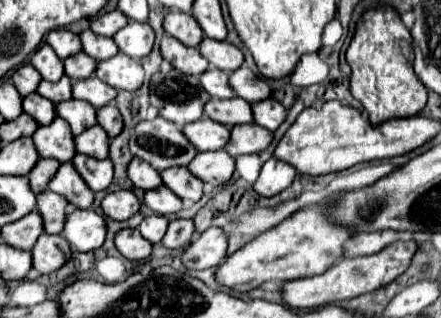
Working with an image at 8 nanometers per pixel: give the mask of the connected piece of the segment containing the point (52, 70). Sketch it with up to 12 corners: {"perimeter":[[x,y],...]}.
{"perimeter":[[40,45],[30,65],[44,81],[58,81],[64,65],[50,49]]}

